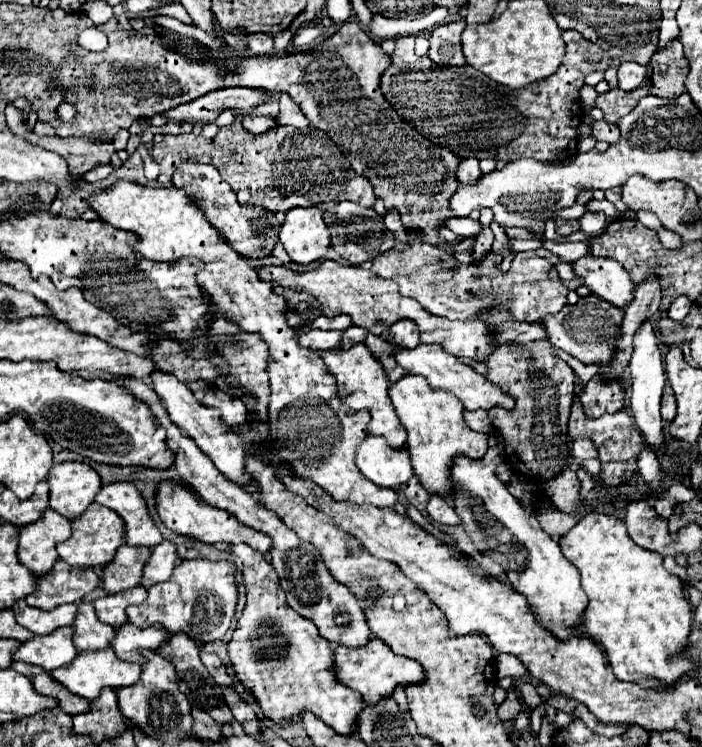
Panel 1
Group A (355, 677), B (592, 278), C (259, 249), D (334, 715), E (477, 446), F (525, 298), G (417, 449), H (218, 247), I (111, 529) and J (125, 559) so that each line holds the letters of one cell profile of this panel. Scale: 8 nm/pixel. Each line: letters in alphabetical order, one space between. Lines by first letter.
A
B
C
D
E G
F
H
I
J

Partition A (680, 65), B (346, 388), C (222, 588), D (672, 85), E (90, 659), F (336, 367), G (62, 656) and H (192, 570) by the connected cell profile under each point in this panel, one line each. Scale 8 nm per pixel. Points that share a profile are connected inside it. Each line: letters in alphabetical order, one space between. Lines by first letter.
A D
B F
C H
E
G

